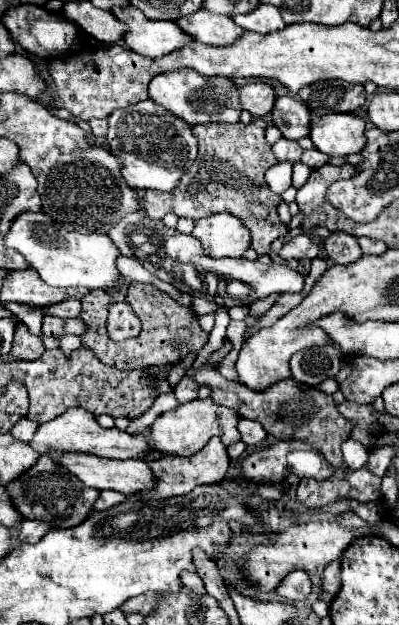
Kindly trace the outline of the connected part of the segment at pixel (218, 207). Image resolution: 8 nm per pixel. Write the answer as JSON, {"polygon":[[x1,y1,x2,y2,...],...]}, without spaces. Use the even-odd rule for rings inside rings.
{"polygon":[[254,118,250,124,200,124,194,126,192,132,200,142,198,158,190,166,190,170,178,180,178,186,164,194,158,190,148,190,144,196,144,210,150,218,162,220,168,212,180,218,206,218,210,214,228,212,238,216,252,232,252,248,258,254,270,254,270,244,288,234,288,228,280,222,276,206,282,202,278,194,274,194,264,174,270,166,278,164,276,156,270,150,270,144,264,138,266,120],[260,202,268,208,268,218,256,218,250,212,250,204]]}

